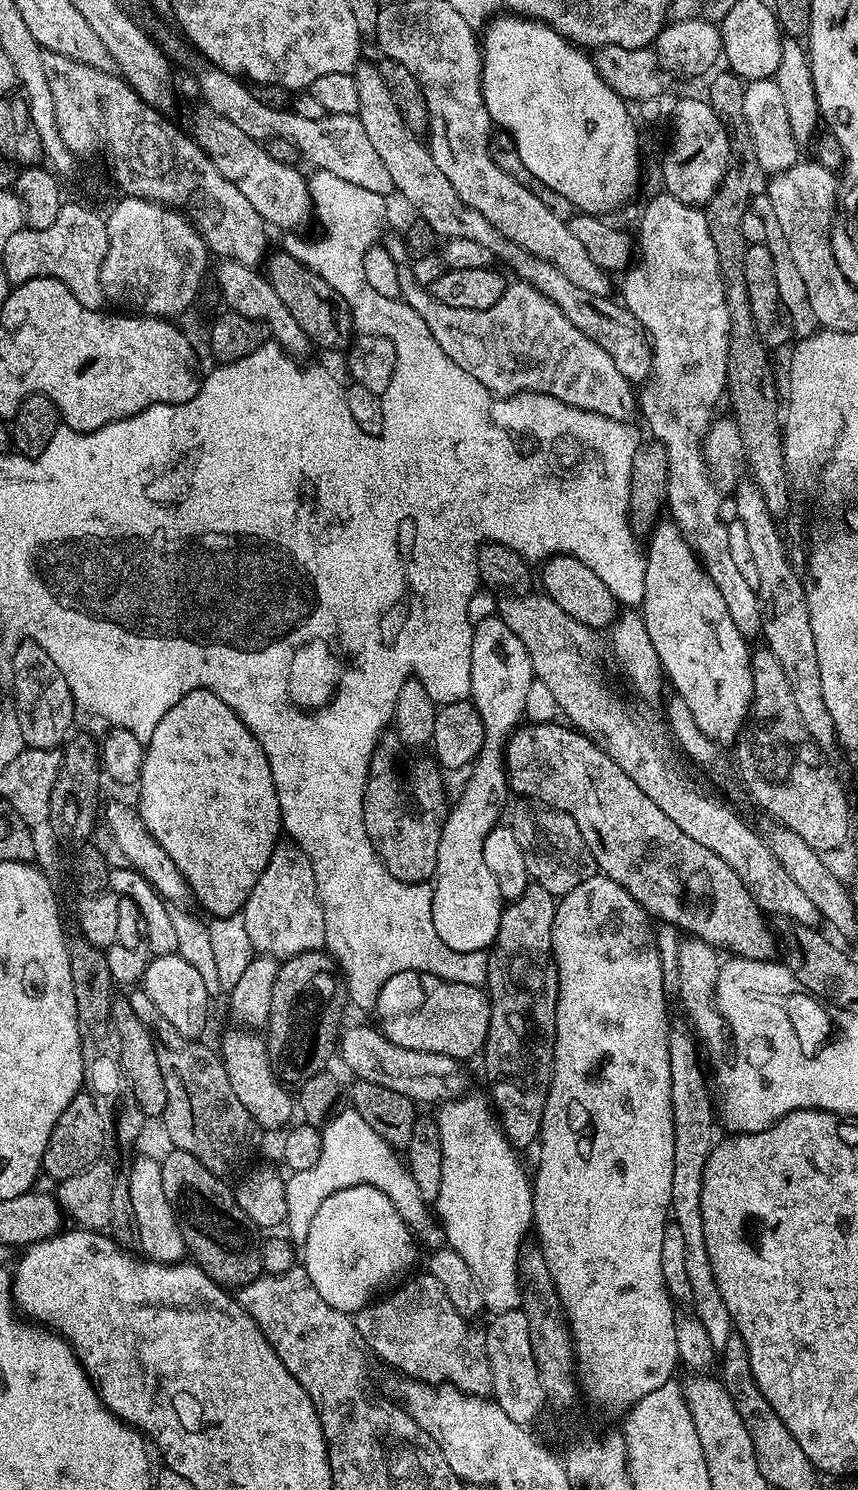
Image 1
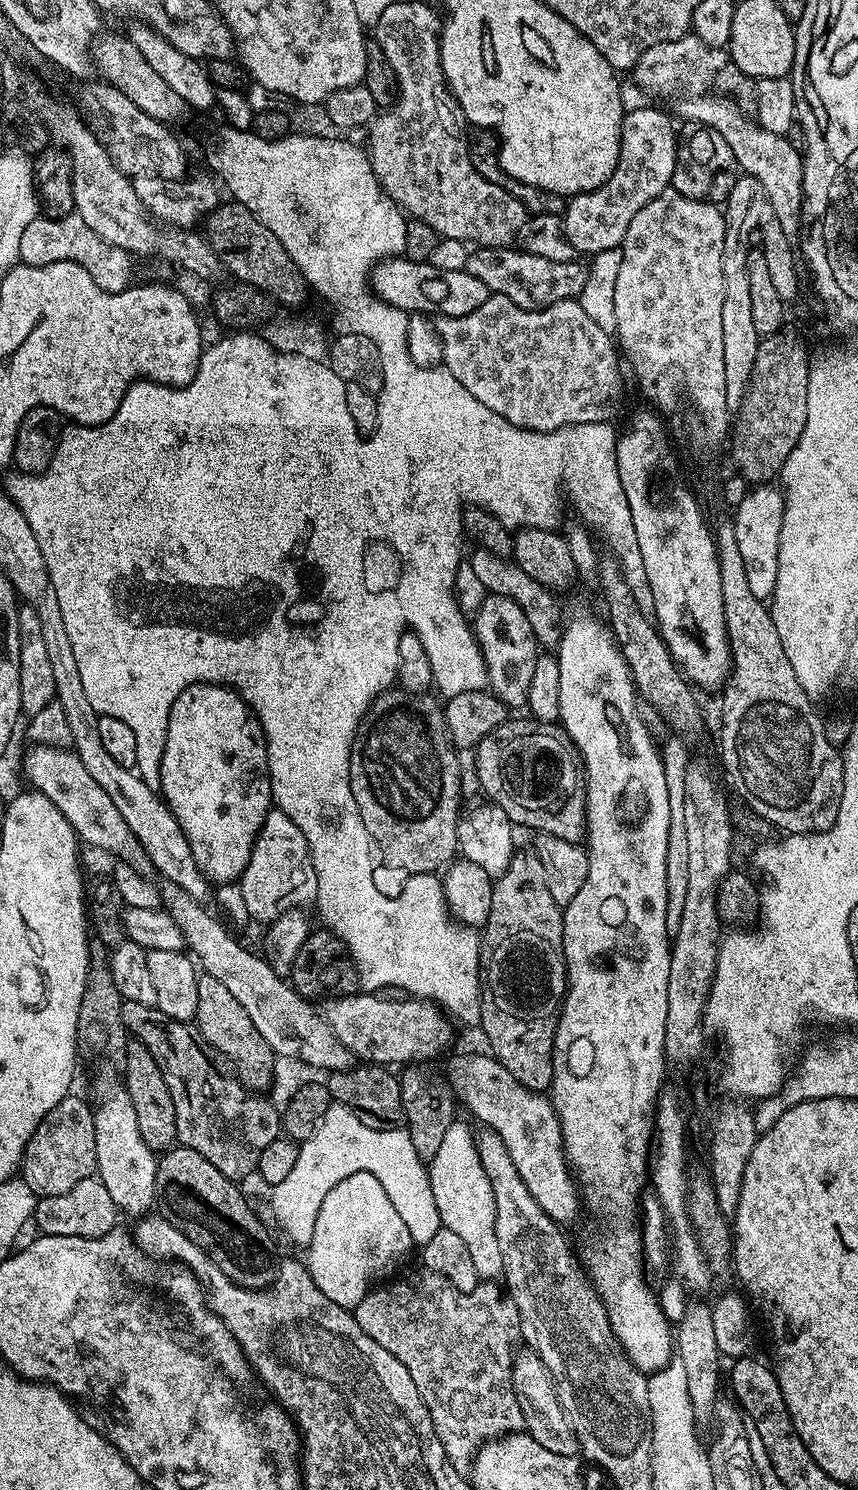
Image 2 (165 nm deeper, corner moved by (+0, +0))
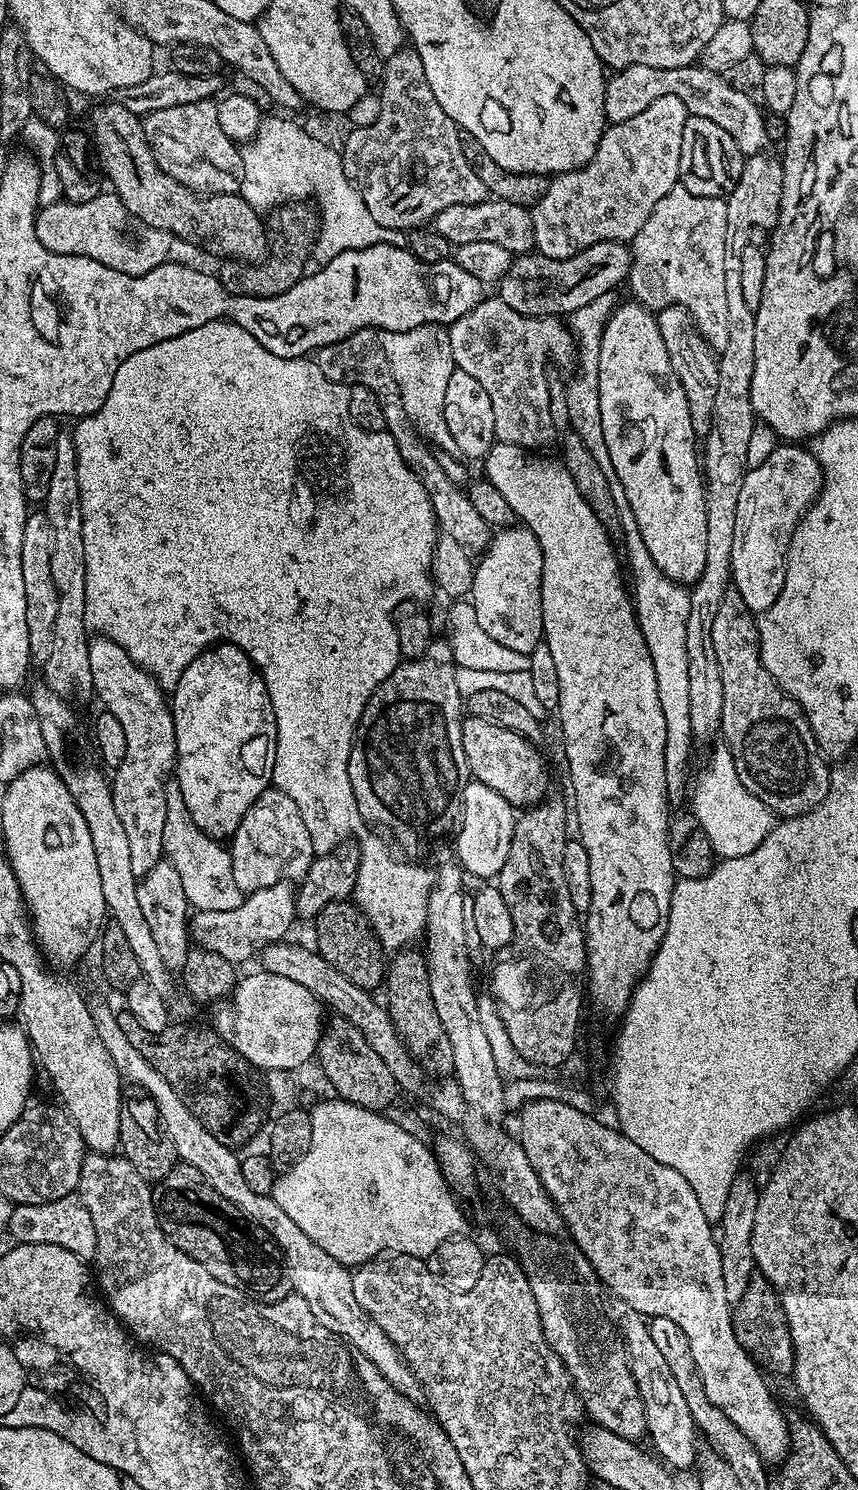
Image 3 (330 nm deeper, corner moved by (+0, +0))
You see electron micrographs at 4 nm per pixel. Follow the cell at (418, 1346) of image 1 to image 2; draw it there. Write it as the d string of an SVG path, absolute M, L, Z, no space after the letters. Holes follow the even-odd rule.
M419 1271L405 1280L373 1287L366 1298L358 1302L354 1312L356 1325L374 1338L382 1350L390 1350L390 1354L410 1370L410 1378L414 1378L414 1386L418 1386L418 1394L422 1394L426 1402L434 1430L454 1470L464 1474L471 1469L476 1453L488 1441L511 1436L524 1428L522 1406L512 1385L512 1362L522 1340L520 1315L514 1298L499 1283L482 1282L474 1286L474 1290L459 1292L449 1280L442 1278L442 1274Z

